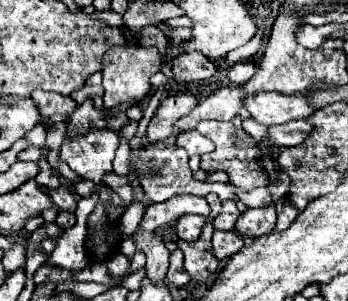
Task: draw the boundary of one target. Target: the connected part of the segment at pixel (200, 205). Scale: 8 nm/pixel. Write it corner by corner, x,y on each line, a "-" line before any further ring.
179,195
169,199
167,203
153,203
151,207
147,207
147,213
143,215
141,228
154,231
163,224
176,222
185,213
209,215
209,205
203,197
193,197
193,195

